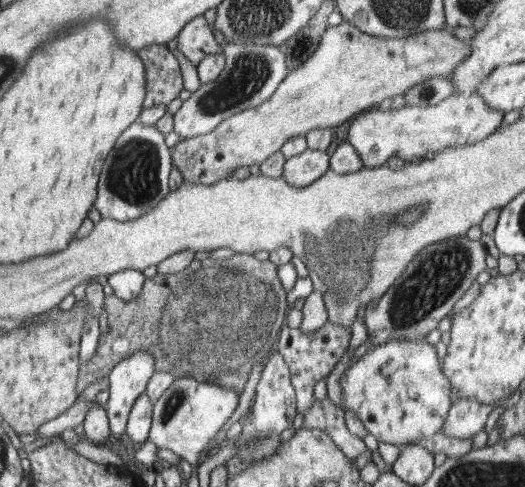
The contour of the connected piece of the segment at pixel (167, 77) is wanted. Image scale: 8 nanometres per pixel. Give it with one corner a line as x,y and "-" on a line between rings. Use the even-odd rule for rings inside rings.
153,45
139,50
146,69
147,97
145,107
167,105
183,90
179,61
167,46

